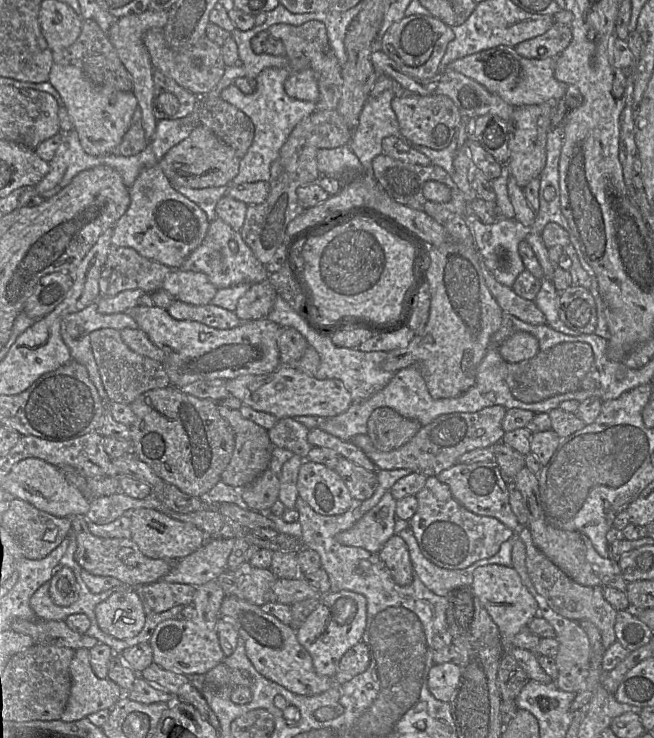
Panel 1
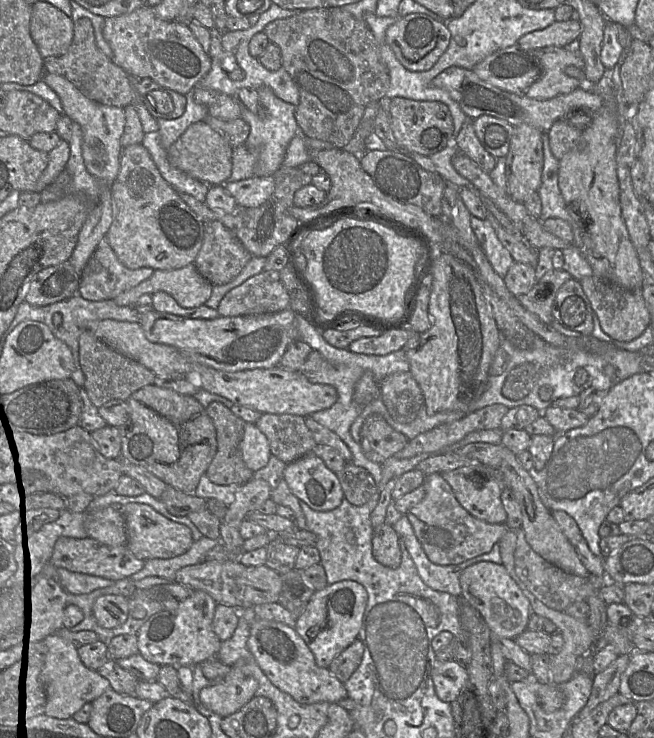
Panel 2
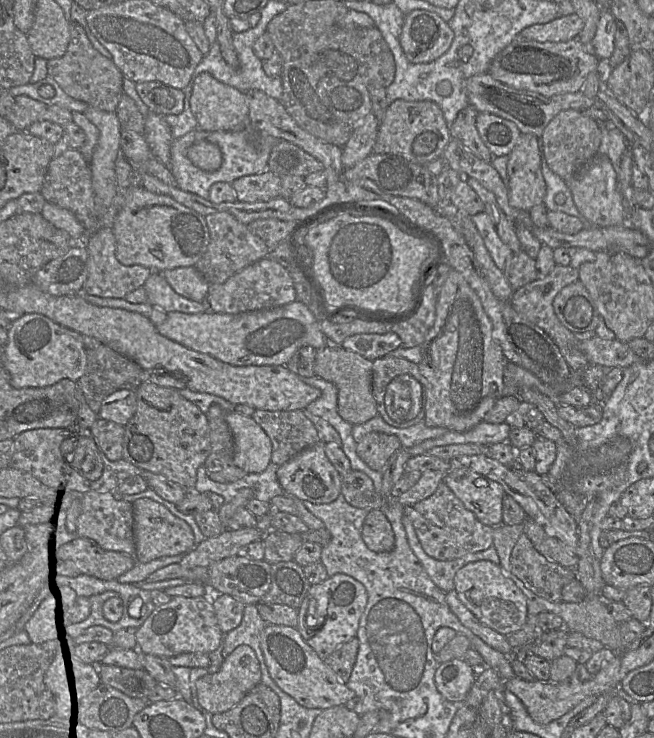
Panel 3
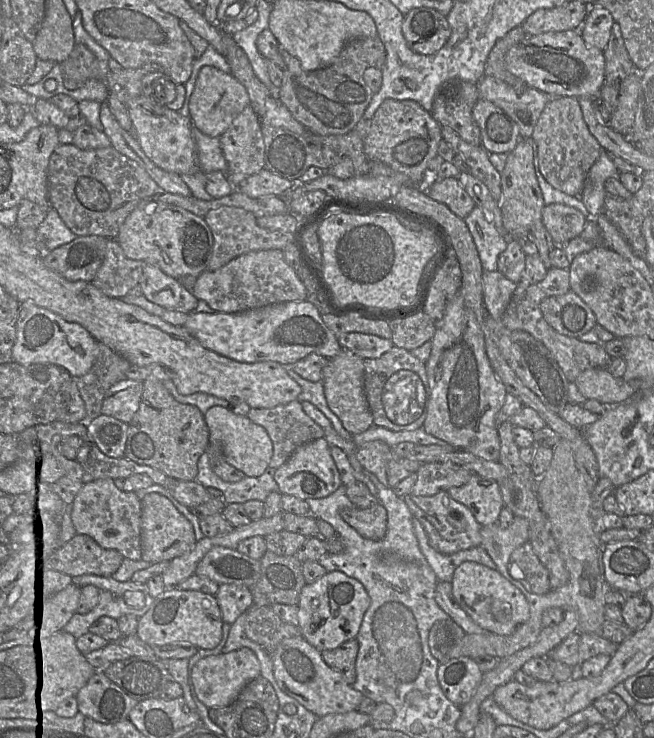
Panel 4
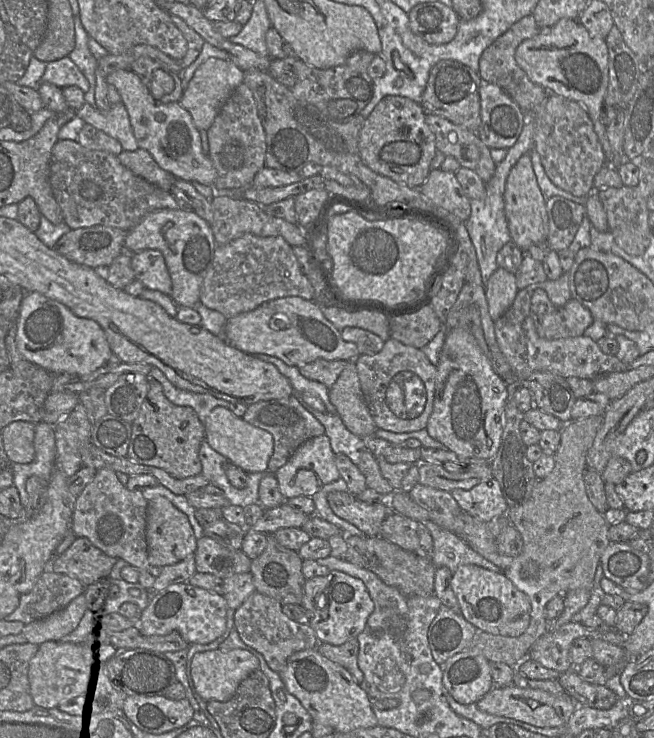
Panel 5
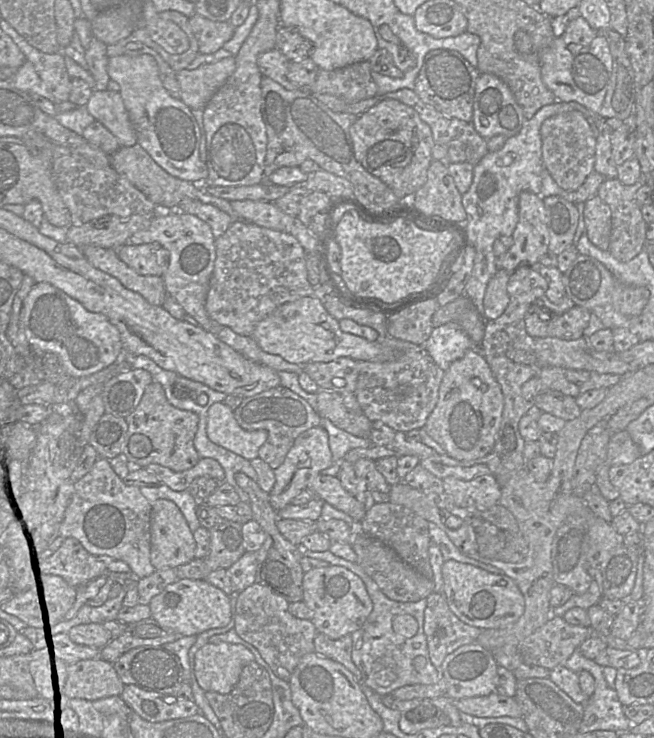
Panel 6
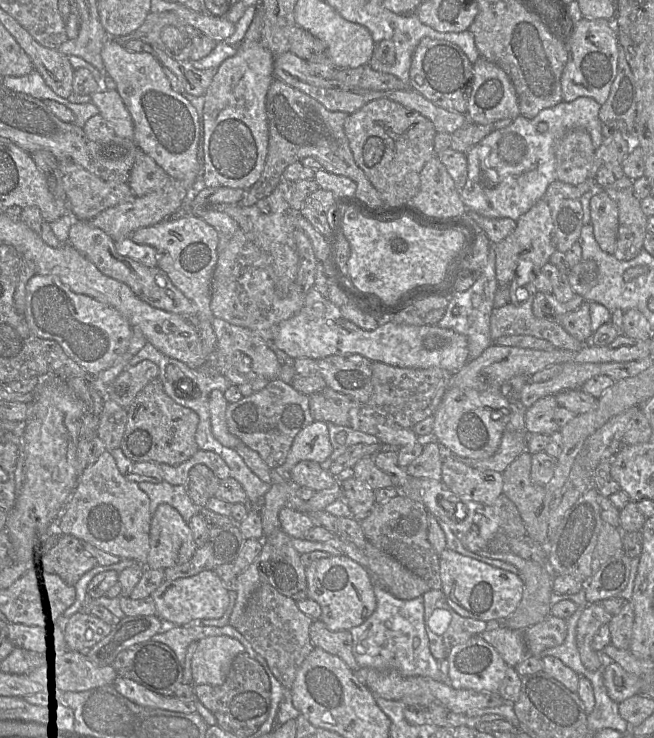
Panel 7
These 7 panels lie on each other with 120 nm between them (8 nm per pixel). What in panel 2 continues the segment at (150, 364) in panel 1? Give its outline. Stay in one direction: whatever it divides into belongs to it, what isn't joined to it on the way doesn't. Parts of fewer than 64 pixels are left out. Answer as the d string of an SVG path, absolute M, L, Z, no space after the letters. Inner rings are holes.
M89 331L79 337L79 366L84 375L84 389L96 408L109 401L127 401L134 392L154 384L156 379L154 372L125 357Z

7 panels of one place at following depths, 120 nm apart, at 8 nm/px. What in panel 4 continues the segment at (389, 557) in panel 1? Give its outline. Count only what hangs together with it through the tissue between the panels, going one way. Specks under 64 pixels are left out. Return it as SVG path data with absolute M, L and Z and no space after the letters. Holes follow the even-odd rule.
M380 503L365 509L343 509L340 515L364 538L381 540L387 532L387 512Z

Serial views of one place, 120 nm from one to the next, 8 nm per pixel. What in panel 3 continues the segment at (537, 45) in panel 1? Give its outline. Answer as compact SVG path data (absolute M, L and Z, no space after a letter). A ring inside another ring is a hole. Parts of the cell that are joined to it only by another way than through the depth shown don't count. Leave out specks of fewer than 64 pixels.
M574 12L544 23L524 28L518 38L536 42L564 42L577 38L583 28L583 20Z

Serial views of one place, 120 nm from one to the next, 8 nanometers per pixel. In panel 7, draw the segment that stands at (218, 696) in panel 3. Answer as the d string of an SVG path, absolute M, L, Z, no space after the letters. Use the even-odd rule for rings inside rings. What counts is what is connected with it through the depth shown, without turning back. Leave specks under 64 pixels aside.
M211 636L199 640L192 660L195 683L222 685L234 659L244 652L246 650L242 643L229 636Z

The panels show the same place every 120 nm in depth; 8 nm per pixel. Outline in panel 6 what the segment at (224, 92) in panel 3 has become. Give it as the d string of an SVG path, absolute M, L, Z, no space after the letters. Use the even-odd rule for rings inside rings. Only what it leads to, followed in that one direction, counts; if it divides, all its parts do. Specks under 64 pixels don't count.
M235 57L202 64L197 69L176 72L181 89L180 100L191 110L204 109L211 97L224 85L236 68Z

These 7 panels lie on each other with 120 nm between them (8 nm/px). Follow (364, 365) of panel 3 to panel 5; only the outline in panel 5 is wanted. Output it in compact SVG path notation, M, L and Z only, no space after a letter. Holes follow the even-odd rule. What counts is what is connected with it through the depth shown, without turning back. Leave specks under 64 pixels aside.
M355 360L347 362L336 382L328 390L330 402L351 433L360 438L374 435L377 428L360 388Z

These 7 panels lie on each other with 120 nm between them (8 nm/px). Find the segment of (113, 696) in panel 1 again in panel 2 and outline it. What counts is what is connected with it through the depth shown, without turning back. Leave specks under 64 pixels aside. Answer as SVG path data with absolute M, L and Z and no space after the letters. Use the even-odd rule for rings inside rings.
M57 634L38 640L50 642L53 653L53 669L51 670L46 716L60 719L73 718L73 715L85 704L92 702L111 688L109 681L98 671L91 670L84 665L78 653L79 646L76 643Z

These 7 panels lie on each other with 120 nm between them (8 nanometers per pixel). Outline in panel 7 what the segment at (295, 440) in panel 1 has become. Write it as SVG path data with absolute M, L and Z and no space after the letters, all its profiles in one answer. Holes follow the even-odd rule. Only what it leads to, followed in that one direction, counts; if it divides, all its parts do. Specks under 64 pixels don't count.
M280 379L270 381L264 389L250 396L228 403L226 409L229 431L258 452L272 470L286 461L296 435L313 421L309 396L296 391Z

